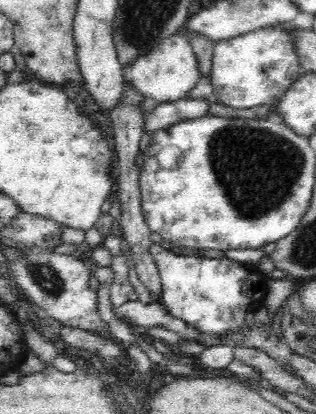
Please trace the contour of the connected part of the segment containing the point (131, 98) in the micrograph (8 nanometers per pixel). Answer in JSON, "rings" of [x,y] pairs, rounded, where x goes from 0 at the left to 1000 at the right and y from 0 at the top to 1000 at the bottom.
{"rings":[[[396,196],[392,203],[396,220],[402,220],[396,242],[389,242],[383,256],[370,256],[364,266],[351,266],[348,275],[364,336],[358,367],[364,372],[367,411],[361,413],[364,454],[358,464],[370,471],[383,493],[383,527],[373,536],[405,585],[434,667],[472,703],[472,710],[478,710],[494,727],[506,727],[513,715],[509,674],[497,640],[487,638],[484,621],[478,621],[468,609],[468,597],[478,589],[478,580],[472,577],[475,556],[468,541],[459,536],[446,505],[440,454],[443,408],[427,401],[427,377],[443,367],[440,338],[446,338],[446,329],[456,324],[449,290],[459,280],[459,273],[446,268],[446,263],[430,261],[430,251],[446,246],[456,232],[434,222],[434,215],[421,213],[421,205],[402,203],[402,196]]]}

